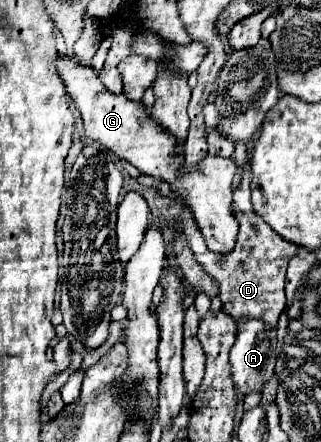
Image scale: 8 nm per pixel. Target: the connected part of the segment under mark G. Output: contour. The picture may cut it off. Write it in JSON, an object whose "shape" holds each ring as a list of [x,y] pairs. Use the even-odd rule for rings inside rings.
{"shape":[[[58,58],[58,72],[68,88],[70,98],[82,114],[86,136],[98,142],[100,146],[112,150],[118,158],[128,160],[142,174],[168,182],[180,204],[186,204],[190,208],[196,226],[206,240],[208,250],[216,254],[232,252],[238,236],[238,222],[230,212],[232,180],[236,174],[234,160],[206,156],[202,158],[202,162],[198,162],[194,170],[188,172],[184,166],[182,146],[178,146],[178,140],[150,118],[150,112],[144,108],[142,102],[132,102],[126,98],[126,94],[110,94],[102,86],[96,72],[92,68],[80,66],[74,58]]]}

